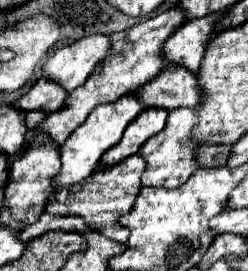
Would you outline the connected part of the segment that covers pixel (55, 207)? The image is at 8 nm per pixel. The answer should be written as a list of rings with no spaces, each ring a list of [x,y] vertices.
[[[139,154],[125,158],[119,164],[113,166],[105,166],[99,164],[93,170],[93,176],[89,176],[87,180],[79,182],[79,184],[71,184],[71,186],[63,186],[57,188],[45,204],[45,212],[53,214],[53,216],[79,216],[85,220],[85,224],[93,230],[99,230],[105,238],[111,238],[115,242],[125,244],[127,236],[129,236],[129,228],[121,228],[119,224],[119,216],[127,214],[131,204],[135,204],[137,200],[137,192],[141,190],[141,174],[145,170],[145,162],[141,160]]]

